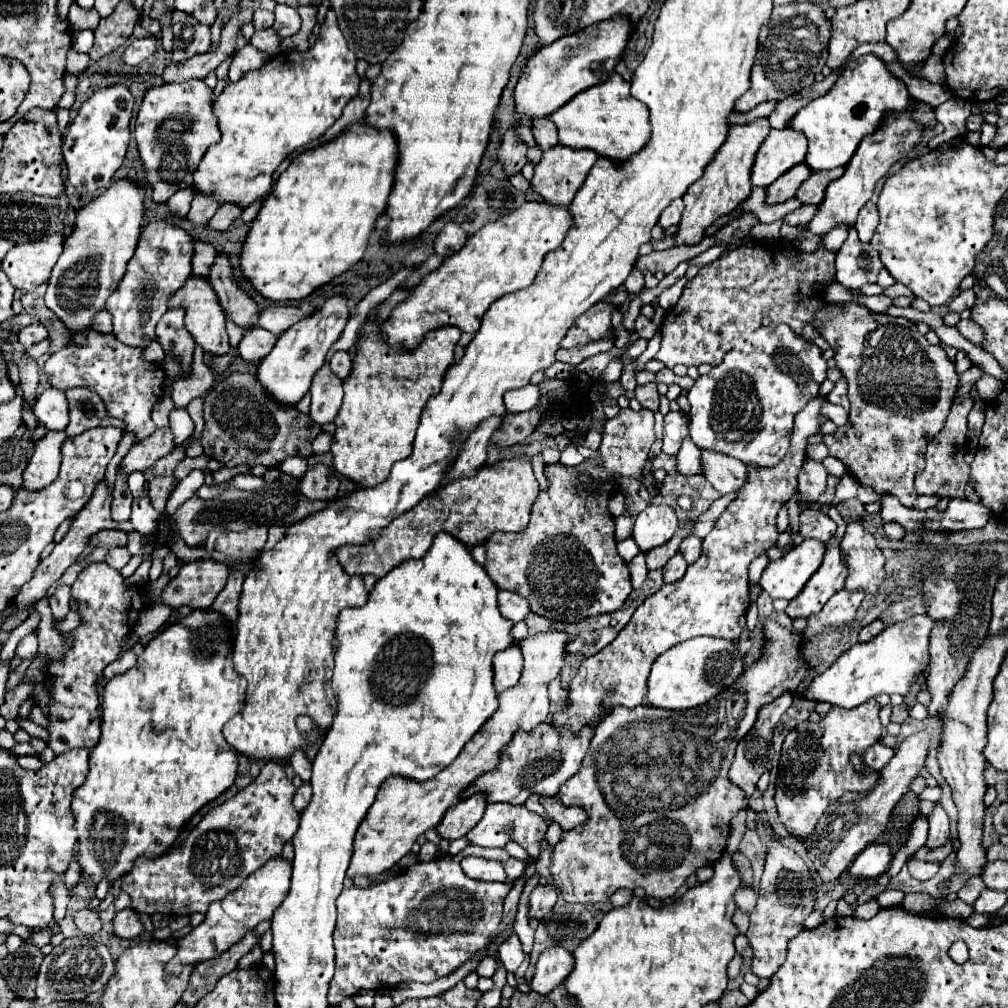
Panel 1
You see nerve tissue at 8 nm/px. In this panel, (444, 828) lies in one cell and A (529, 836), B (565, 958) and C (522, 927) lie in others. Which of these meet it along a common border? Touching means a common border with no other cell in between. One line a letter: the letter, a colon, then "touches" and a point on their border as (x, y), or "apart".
A: touches (478, 820)
B: apart
C: apart

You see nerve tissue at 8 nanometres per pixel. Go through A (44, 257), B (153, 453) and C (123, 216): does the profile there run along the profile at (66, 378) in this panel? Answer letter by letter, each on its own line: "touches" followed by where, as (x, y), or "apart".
A: apart
B: touches (146, 437)
C: touches (81, 330)

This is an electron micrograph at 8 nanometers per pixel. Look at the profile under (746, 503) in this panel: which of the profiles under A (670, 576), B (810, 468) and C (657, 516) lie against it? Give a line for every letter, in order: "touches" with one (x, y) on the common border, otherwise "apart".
A: touches (679, 579)
B: touches (799, 471)
C: apart

